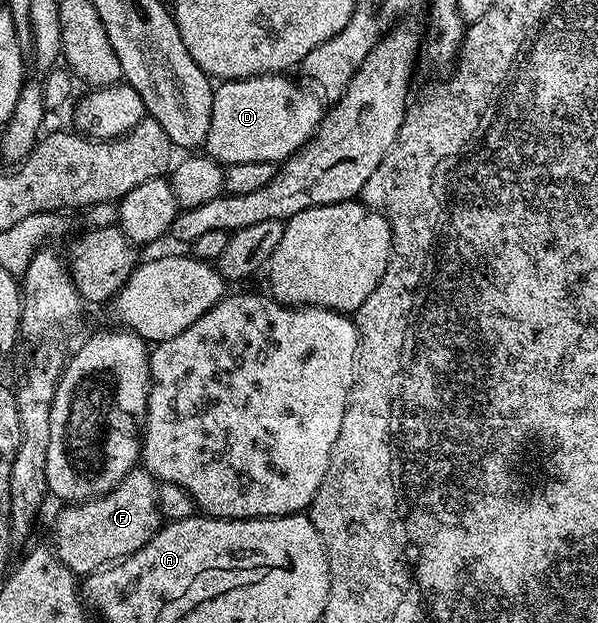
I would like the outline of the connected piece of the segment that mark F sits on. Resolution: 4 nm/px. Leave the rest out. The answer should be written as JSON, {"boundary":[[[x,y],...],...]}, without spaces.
{"boundary":[[[146,469],[126,475],[109,493],[98,499],[64,506],[55,519],[53,550],[77,577],[86,577],[120,559],[128,558],[154,537],[161,526],[159,503],[155,500],[157,480]]]}

